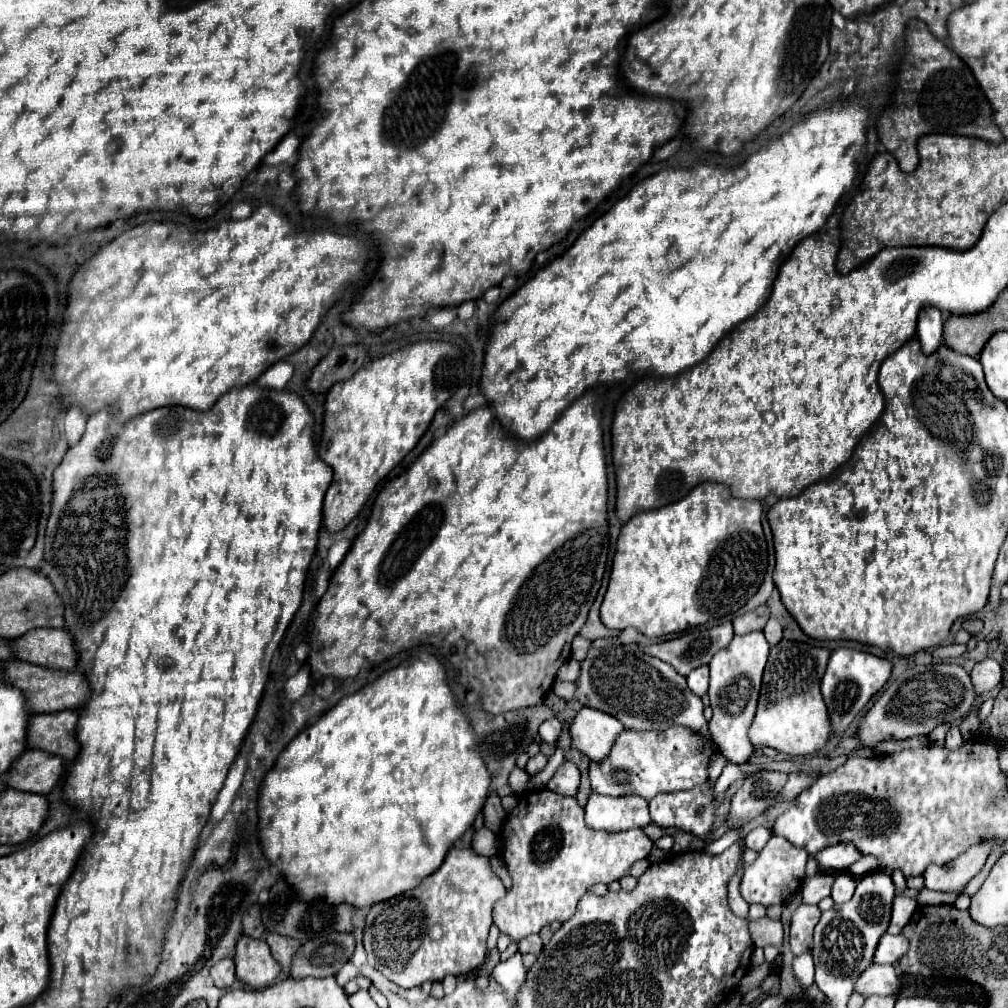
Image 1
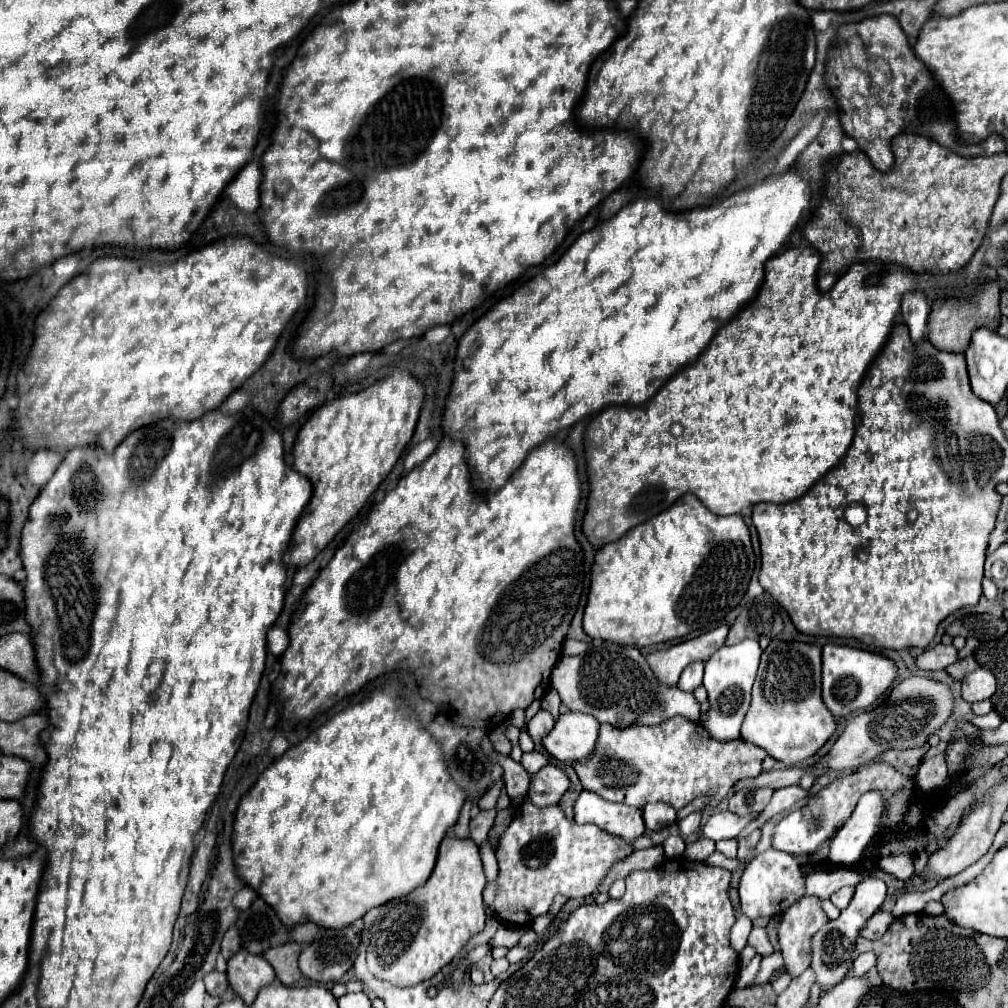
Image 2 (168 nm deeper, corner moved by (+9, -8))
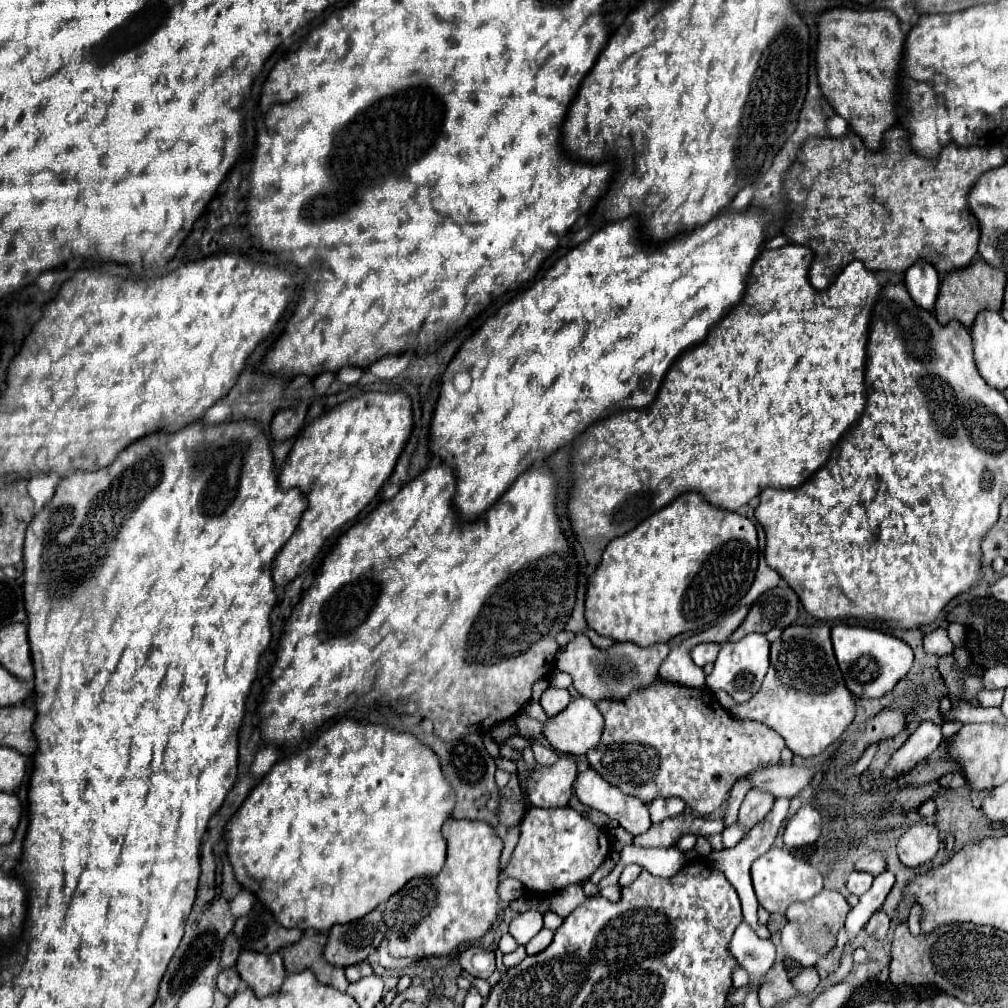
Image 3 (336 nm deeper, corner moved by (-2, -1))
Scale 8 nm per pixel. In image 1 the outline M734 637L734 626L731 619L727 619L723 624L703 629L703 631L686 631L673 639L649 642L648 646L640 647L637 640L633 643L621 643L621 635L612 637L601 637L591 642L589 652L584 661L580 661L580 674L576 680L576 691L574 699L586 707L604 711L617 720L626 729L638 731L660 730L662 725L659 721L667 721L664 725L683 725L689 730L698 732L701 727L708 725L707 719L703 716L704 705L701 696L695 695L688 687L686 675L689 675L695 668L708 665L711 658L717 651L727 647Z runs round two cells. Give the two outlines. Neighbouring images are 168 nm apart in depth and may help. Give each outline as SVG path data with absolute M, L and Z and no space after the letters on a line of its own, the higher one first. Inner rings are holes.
M731 619L723 624L703 629L686 631L673 639L649 642L643 651L668 663L675 671L686 676L695 668L708 665L717 651L727 647L734 637Z
M621 635L612 637L601 637L591 642L589 652L584 661L580 661L580 674L576 680L576 691L574 699L586 707L604 711L617 720L626 729L638 731L660 730L662 725L659 721L667 721L664 725L683 725L689 730L698 732L701 727L708 725L707 719L703 716L704 705L701 696L695 695L688 687L686 676L675 671L668 663L664 663L657 657L652 657L638 645L637 640L633 643L621 643Z

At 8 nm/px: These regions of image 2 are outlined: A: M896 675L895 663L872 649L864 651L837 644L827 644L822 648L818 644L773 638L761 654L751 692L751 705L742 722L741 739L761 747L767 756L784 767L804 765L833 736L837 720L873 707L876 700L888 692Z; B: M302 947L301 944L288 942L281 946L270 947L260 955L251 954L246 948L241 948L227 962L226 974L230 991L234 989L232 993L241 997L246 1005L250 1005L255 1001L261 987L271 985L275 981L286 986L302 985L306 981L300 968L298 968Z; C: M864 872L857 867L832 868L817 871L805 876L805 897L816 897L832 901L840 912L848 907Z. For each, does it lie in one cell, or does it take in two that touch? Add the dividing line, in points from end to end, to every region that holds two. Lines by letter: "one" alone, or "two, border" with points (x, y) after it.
A: two, border (823, 648), (820, 655), (820, 696), (823, 704), (836, 720)
B: two, border (262, 954), (272, 967), (277, 980)
C: two, border (854, 886), (844, 885), (838, 888), (829, 897), (829, 900)

